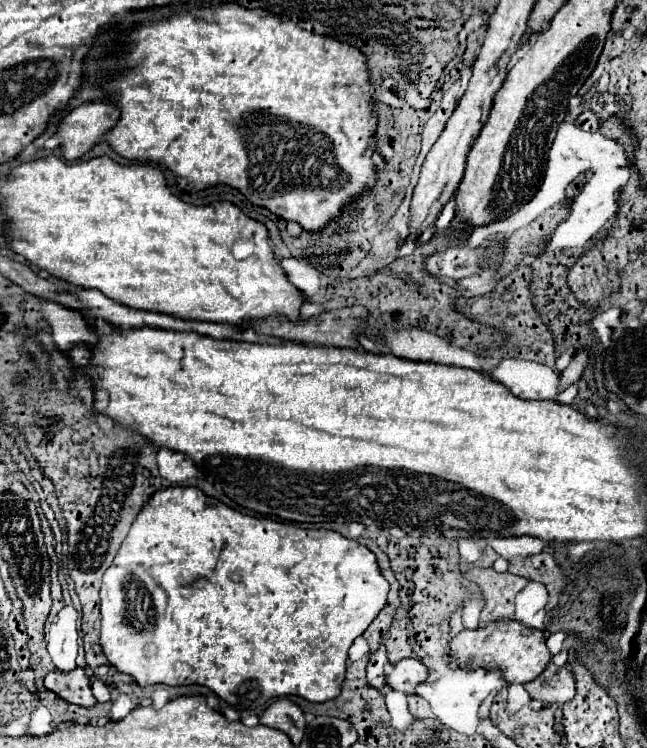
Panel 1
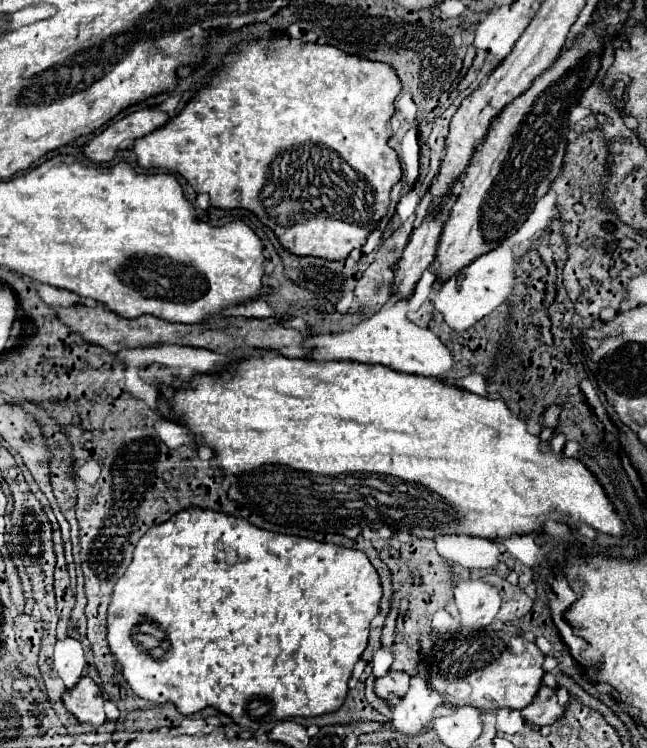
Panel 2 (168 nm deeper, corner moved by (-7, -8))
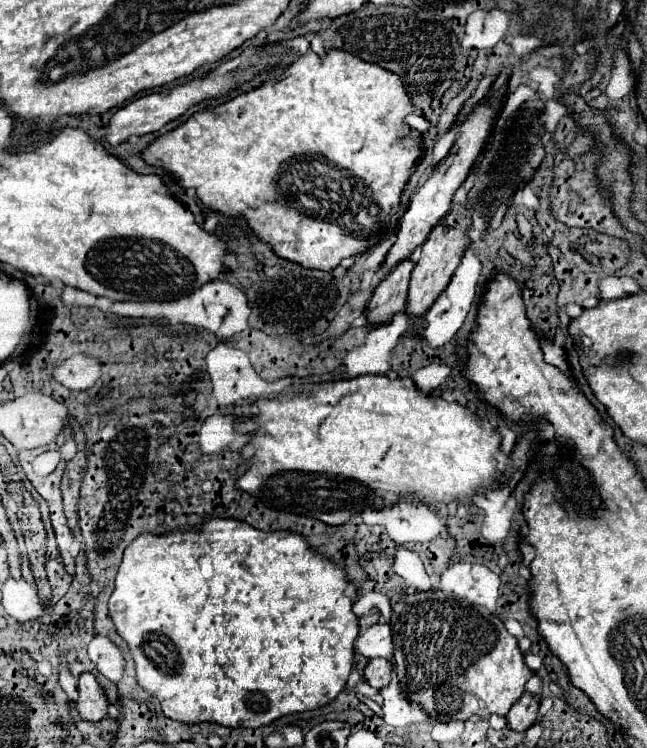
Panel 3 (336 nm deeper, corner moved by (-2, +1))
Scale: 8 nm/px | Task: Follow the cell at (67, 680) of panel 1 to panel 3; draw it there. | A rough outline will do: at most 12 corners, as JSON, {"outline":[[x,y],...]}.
{"outline":[[81,673],[75,709],[85,721],[107,717],[107,697],[91,673]]}

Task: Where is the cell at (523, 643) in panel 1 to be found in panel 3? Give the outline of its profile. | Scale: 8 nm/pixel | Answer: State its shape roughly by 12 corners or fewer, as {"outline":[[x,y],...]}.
{"outline":[[395,595],[403,691],[431,719],[507,715],[533,675],[497,615]]}

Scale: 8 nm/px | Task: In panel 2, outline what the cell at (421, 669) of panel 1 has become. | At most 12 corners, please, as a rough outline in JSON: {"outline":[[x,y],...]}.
{"outline":[[406,672],[376,678],[374,692],[382,700],[398,700],[408,692]]}

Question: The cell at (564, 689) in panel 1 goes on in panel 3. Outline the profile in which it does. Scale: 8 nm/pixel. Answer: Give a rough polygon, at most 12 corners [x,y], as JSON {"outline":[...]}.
{"outline":[[531,693],[507,713],[515,731],[525,731],[537,721],[539,699]]}

